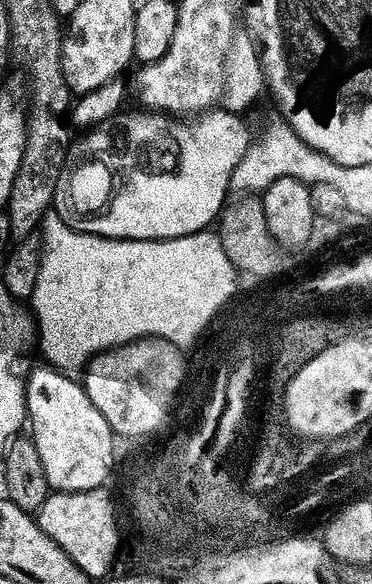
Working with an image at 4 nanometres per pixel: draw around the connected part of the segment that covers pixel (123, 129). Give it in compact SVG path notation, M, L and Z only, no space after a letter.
M215 108L210 112L204 112L198 117L191 120L180 120L175 116L168 116L162 112L138 112L139 114L127 114L124 113L122 116L116 117L114 120L110 120L104 122L103 125L94 127L86 133L82 135L83 139L72 141L71 149L67 152L67 162L63 166L63 171L61 172L61 180L59 181L59 187L57 188L57 192L55 193L55 204L53 207L54 213L58 214L60 220L64 222L69 228L73 228L74 230L78 230L80 234L95 234L99 238L114 238L117 242L168 242L170 238L188 238L189 236L193 236L194 234L201 234L207 231L210 231L212 227L218 223L225 207L228 205L229 197L227 198L227 194L230 195L232 193L231 188L231 177L234 174L234 170L237 168L239 164L241 164L241 160L246 156L246 153L249 152L252 143L253 143L253 135L251 136L251 130L246 126L244 119L240 117L238 114L228 113L226 109L223 108Z

